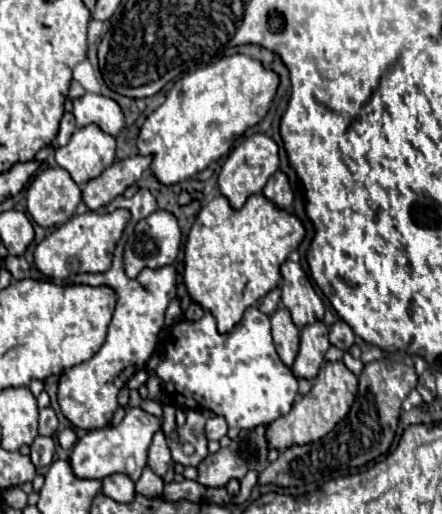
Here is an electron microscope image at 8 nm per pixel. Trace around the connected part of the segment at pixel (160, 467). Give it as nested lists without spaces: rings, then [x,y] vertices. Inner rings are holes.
[[[157,431],[153,437],[153,443],[149,447],[149,467],[153,469],[155,475],[163,477],[171,465],[173,465],[173,459],[171,459],[167,441],[163,437],[163,431]]]

